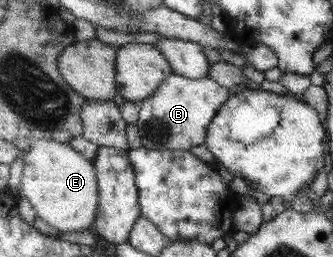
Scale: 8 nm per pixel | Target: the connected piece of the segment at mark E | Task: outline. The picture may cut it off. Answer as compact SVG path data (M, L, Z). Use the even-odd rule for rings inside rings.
M51 139L35 142L33 147L23 154L25 167L21 194L32 204L37 216L59 232L93 231L100 201L99 181L93 161L79 153L73 146Z

